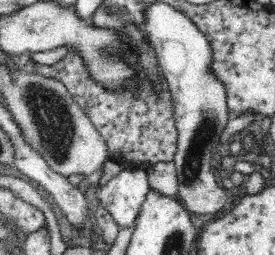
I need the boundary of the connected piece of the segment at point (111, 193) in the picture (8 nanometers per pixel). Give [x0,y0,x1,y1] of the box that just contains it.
[97,167,149,228]

